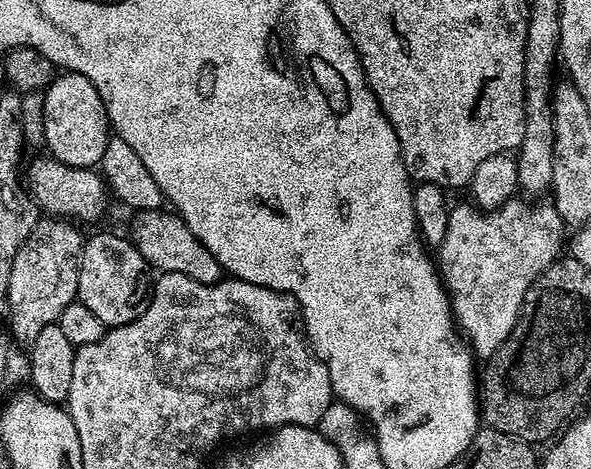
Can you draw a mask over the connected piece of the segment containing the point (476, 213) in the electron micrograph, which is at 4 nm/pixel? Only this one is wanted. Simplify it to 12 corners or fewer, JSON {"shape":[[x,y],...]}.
{"shape":[[553,203],[454,204],[439,246],[478,358],[562,256]]}

